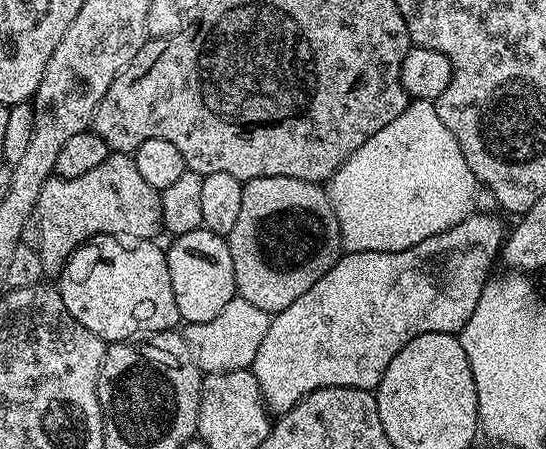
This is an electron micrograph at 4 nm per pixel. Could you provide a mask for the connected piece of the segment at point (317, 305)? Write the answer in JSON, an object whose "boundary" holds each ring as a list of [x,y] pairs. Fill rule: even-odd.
{"boundary":[[[473,213],[467,215],[458,225],[454,225],[410,249],[402,249],[401,251],[349,251],[341,254],[337,263],[318,281],[314,281],[314,285],[310,285],[310,289],[306,289],[306,293],[302,293],[302,297],[298,297],[298,301],[294,301],[294,305],[286,305],[286,309],[277,311],[271,316],[266,329],[266,337],[262,337],[262,345],[258,345],[258,353],[250,368],[252,376],[256,378],[260,386],[264,406],[273,416],[279,417],[287,413],[295,403],[299,403],[305,395],[323,387],[353,387],[354,389],[375,392],[386,373],[386,365],[390,365],[390,361],[394,361],[396,354],[414,337],[435,331],[459,332],[468,319],[470,308],[478,301],[484,284],[489,282],[490,276],[493,274],[493,272],[491,273],[492,262],[498,259],[501,254],[505,239],[506,227],[504,231],[504,223],[498,216]]]}

